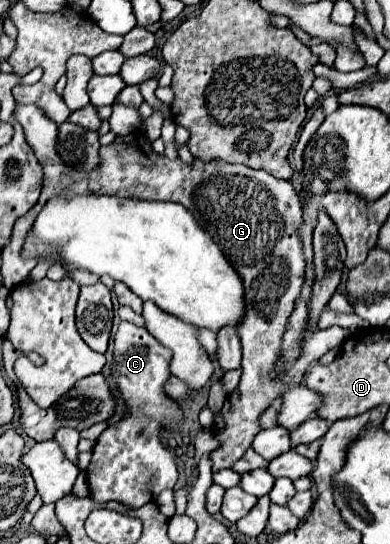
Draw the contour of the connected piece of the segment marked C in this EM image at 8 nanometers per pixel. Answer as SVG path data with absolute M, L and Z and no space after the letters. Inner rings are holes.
M133 322L119 324L115 334L115 372L111 378L119 384L129 416L107 428L93 450L93 460L87 468L87 486L95 502L107 504L115 500L135 510L175 486L177 468L173 452L167 450L161 438L161 430L167 424L183 420L183 410L163 392L163 384L171 376L169 362L171 352L147 328L139 328Z

